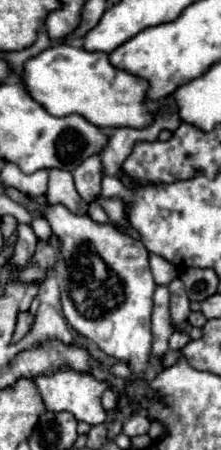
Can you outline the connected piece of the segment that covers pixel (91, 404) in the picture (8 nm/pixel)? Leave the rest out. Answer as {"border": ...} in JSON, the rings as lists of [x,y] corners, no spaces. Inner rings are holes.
{"border":[[[61,369],[53,377],[37,377],[35,387],[43,399],[43,405],[47,411],[69,411],[75,415],[77,421],[85,421],[87,425],[95,427],[107,421],[105,409],[101,405],[101,395],[107,389],[105,383],[99,383],[91,375],[85,373],[75,373],[71,369]]]}

